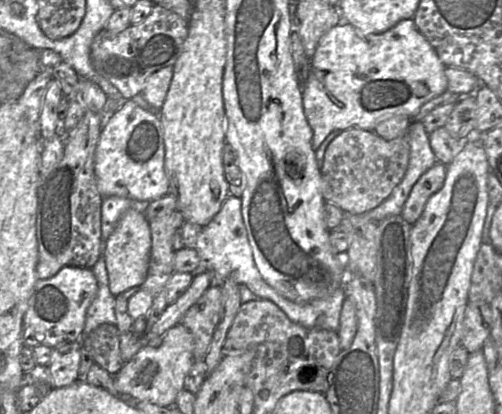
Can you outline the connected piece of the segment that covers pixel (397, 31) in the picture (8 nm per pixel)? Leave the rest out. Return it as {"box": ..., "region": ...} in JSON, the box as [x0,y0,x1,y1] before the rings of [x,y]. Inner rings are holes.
{"box":[302,19,447,151],"region":[[[404,19],[378,34],[364,34],[346,21],[340,21],[320,39],[310,60],[309,77],[302,87],[303,109],[312,129],[316,151],[334,130],[360,128],[374,130],[376,125],[396,115],[414,118],[420,107],[447,90],[446,66],[422,35],[414,20]]]}

